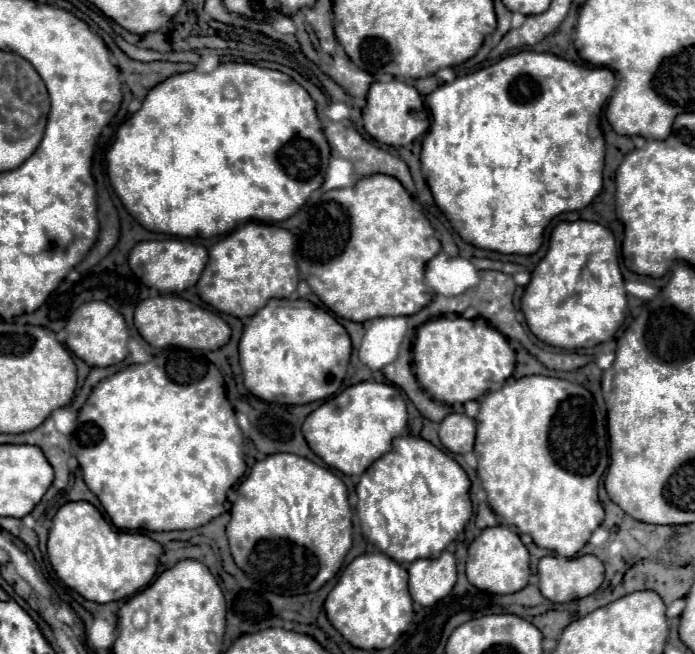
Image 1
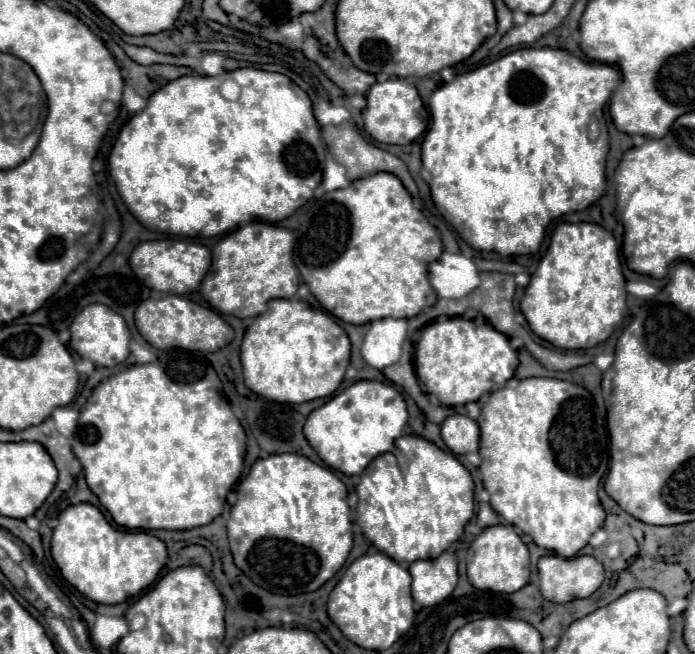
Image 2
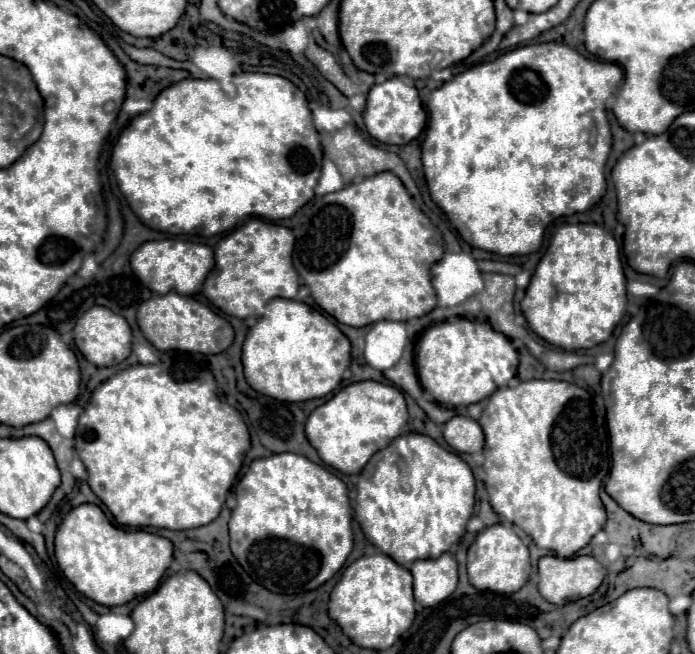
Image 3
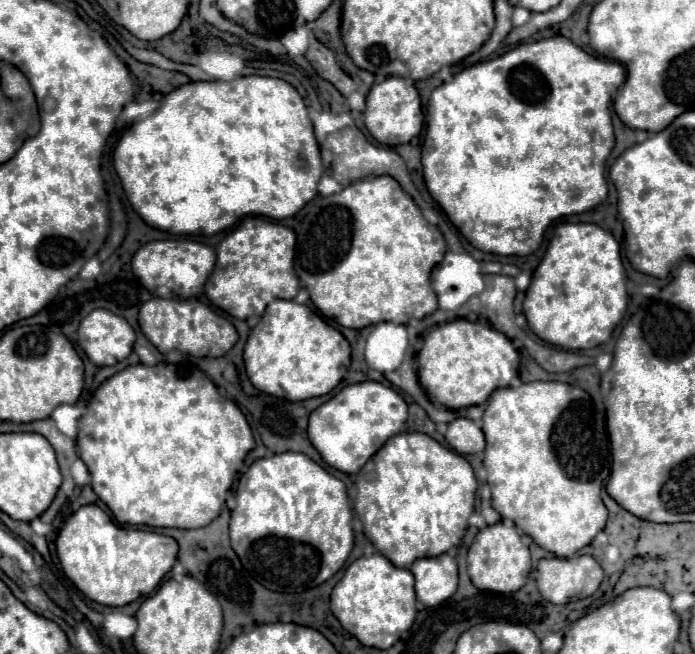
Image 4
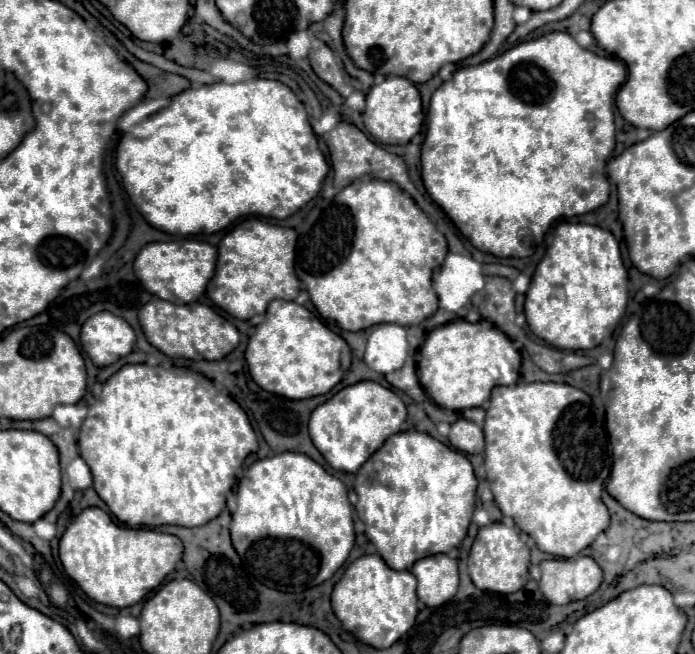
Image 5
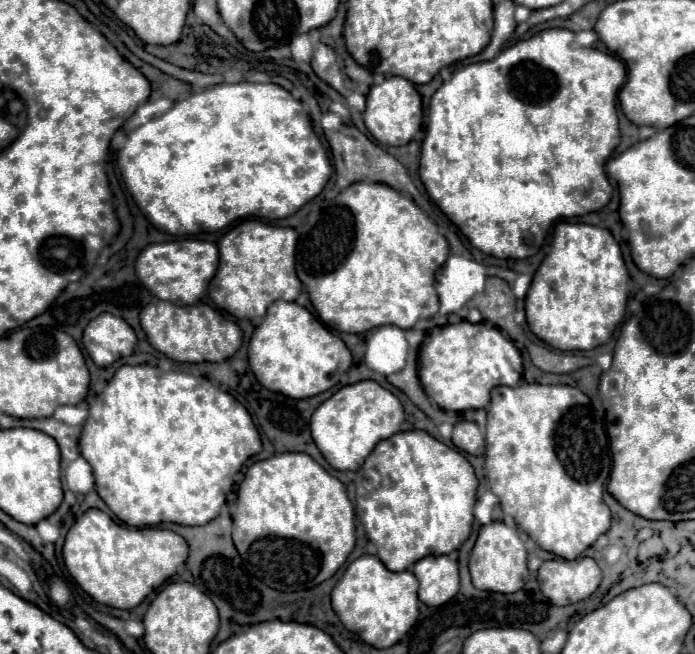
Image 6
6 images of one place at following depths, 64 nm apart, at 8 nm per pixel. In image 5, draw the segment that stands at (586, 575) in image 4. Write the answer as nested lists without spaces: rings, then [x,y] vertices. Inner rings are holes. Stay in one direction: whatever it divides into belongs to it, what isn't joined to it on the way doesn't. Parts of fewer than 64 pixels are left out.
[[[576,556],[568,560],[542,560],[540,592],[552,604],[568,604],[588,598],[602,582],[602,570],[590,556]]]

